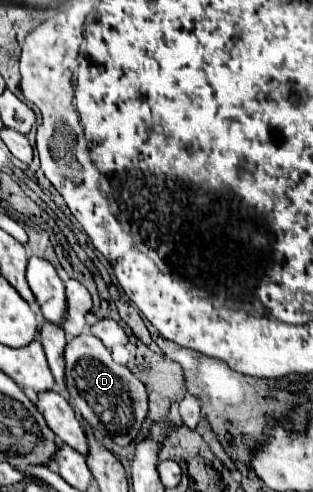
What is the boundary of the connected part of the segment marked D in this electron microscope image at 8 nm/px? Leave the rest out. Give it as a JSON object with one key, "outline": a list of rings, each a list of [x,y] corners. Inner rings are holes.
{"outline":[[[102,319],[96,325],[92,325],[92,333],[82,333],[78,337],[72,337],[66,345],[66,333],[52,323],[44,323],[40,339],[58,389],[66,391],[66,383],[68,383],[68,401],[72,403],[76,415],[84,417],[92,425],[92,413],[96,413],[100,423],[106,425],[108,433],[118,445],[130,445],[142,433],[140,429],[148,411],[148,397],[144,385],[126,367],[118,365],[112,359],[110,351],[106,349],[112,345],[128,343],[128,335],[124,327],[114,319]],[[64,347],[66,347],[66,367],[64,367]]]}

